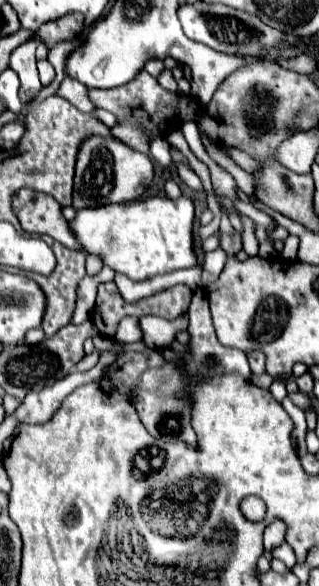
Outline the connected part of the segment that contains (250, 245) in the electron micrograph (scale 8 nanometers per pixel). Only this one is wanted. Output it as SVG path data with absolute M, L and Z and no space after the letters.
M239 213L243 224L243 230L240 233L242 239L242 249L249 256L256 256L259 252L259 242L254 232L255 223L249 217Z

